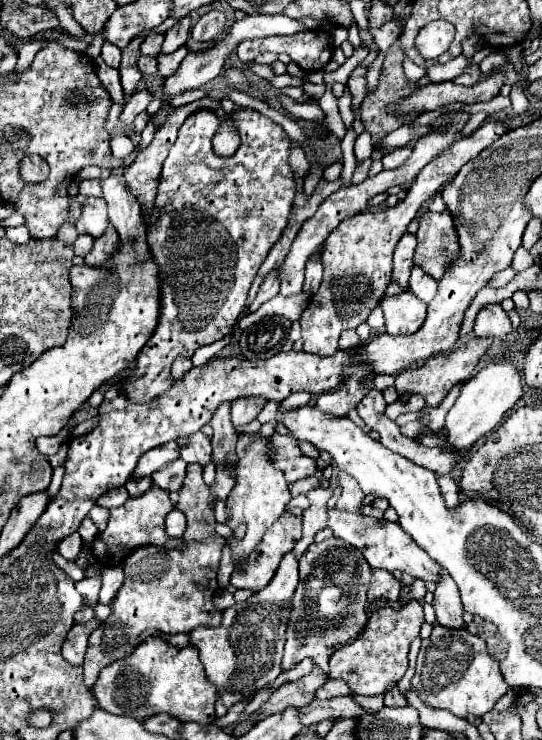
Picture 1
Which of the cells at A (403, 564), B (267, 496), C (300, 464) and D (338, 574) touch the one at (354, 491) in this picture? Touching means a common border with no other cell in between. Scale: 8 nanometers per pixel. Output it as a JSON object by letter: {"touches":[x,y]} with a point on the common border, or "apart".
{"A":{"touches":[346,510]},"B":"apart","C":"apart","D":"apart"}

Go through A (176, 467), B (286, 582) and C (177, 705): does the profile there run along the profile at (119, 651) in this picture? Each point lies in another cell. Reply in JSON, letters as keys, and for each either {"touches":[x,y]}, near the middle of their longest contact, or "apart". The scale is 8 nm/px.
{"A":{"touches":[182,483]},"B":{"touches":[208,626]},"C":{"touches":[114,661]}}

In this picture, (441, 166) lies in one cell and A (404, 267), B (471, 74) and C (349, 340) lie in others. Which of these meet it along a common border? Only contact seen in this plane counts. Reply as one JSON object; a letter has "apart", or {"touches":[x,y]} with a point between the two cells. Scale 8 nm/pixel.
{"A":{"touches":[393,254]},"B":"apart","C":{"touches":[341,333]}}

